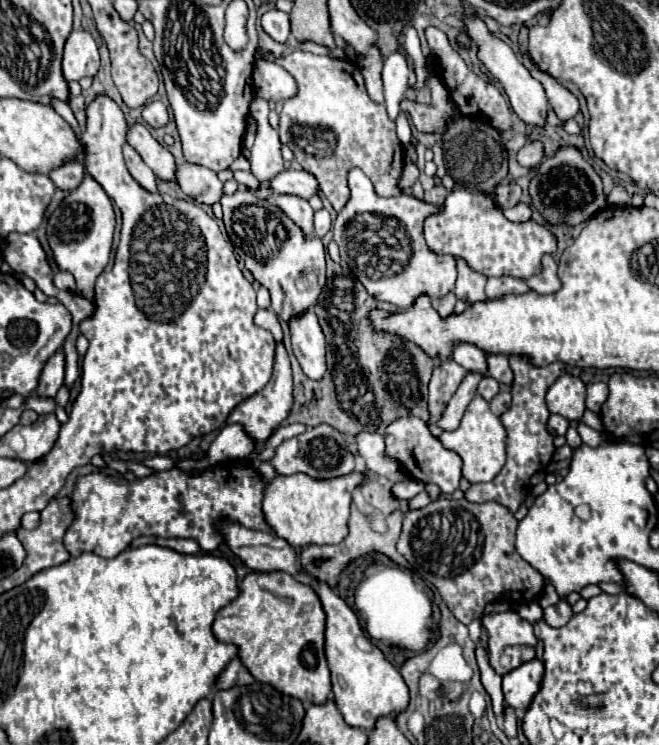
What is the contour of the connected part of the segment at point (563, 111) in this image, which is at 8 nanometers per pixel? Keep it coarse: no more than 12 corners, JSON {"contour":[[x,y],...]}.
{"contour":[[531,70],[561,120],[575,118],[579,100],[555,78]]}

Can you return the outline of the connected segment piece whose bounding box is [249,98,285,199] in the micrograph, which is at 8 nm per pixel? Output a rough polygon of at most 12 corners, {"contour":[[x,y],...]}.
{"contour":[[251,102],[259,130],[251,148],[256,196],[272,195],[271,180],[285,170],[277,130],[269,126],[269,104]]}

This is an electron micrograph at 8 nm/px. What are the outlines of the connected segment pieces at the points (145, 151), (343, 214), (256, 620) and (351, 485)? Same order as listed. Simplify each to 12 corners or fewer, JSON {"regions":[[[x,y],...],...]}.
{"regions":[[[143,124],[127,142],[161,180],[175,180],[175,158]],[[359,168],[333,238],[375,300],[441,298],[455,258],[433,254],[439,208],[381,198]],[[251,572],[213,634],[259,680],[323,704],[325,612],[313,586]],[[359,470],[333,480],[277,476],[263,498],[295,548],[347,536]]]}

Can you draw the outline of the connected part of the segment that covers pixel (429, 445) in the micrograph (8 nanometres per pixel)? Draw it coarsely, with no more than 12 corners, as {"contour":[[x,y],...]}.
{"contour":[[403,416],[385,428],[385,448],[409,478],[443,494],[459,488],[461,458]]}

